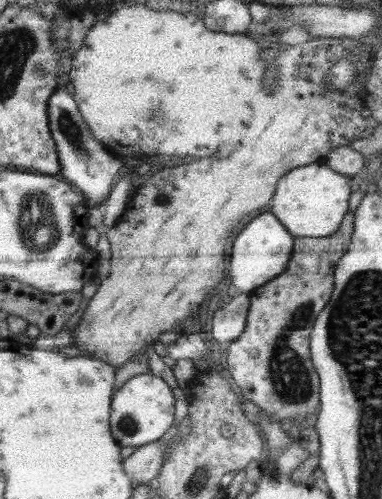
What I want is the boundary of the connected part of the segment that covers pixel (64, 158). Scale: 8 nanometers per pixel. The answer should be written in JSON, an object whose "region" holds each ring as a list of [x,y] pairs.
{"region":[[[59,87],[53,91],[48,100],[47,110],[48,125],[51,129],[51,136],[55,141],[59,164],[62,168],[58,176],[87,197],[88,208],[94,206],[102,208],[110,194],[111,183],[115,174],[124,165],[123,160],[117,158],[107,148],[103,148],[103,144],[97,142],[91,132],[87,132],[89,128],[87,128],[81,112],[77,110],[77,102],[75,102],[70,88]]]}

